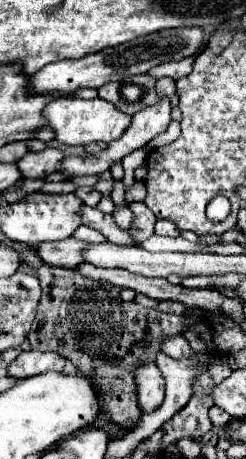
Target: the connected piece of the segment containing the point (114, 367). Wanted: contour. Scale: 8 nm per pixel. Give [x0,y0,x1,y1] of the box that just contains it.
[25,255,197,429]

